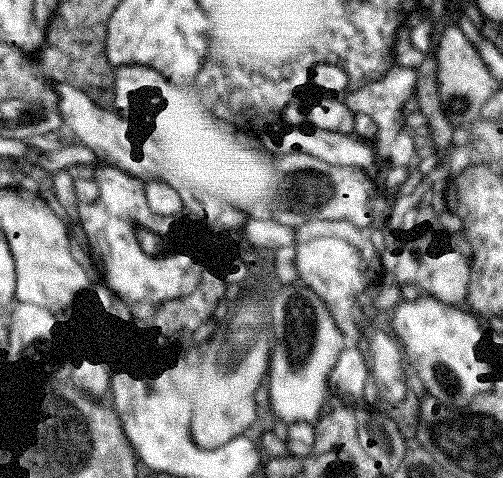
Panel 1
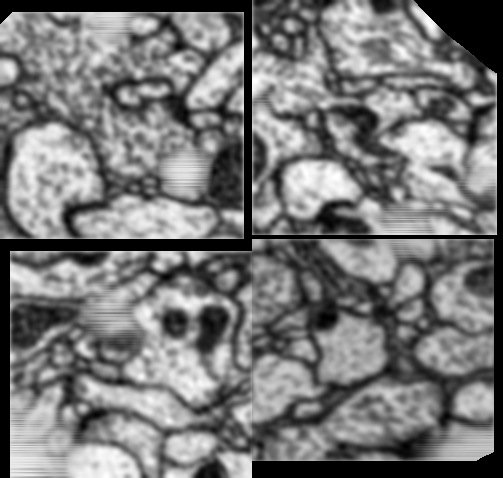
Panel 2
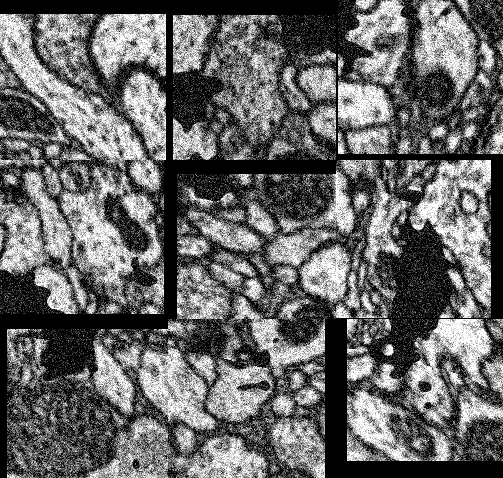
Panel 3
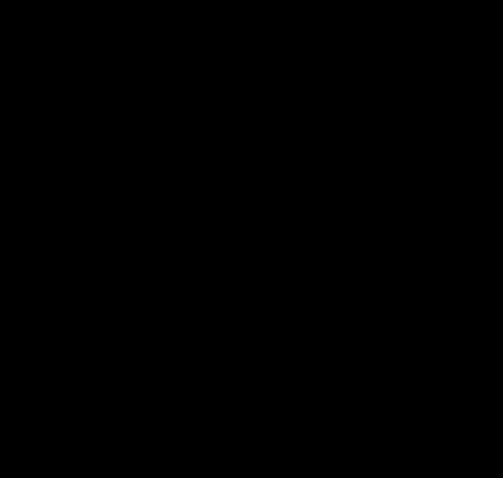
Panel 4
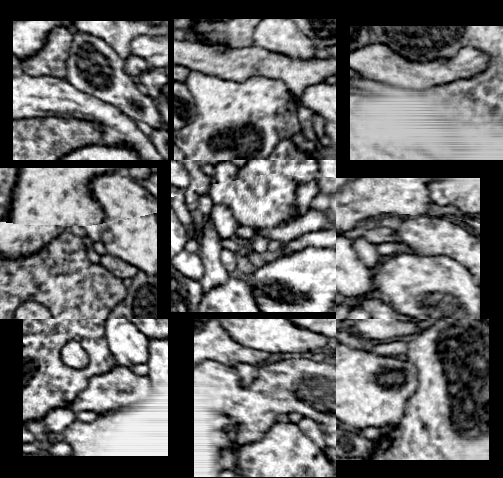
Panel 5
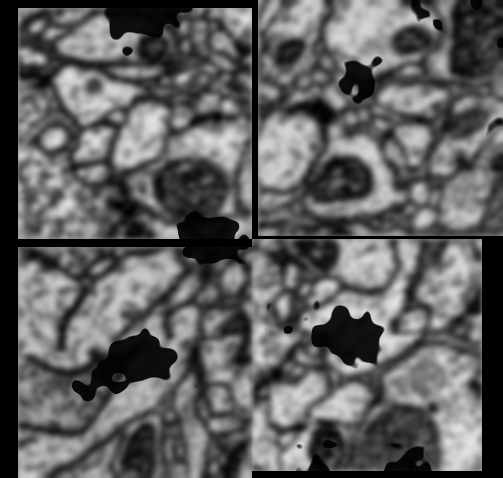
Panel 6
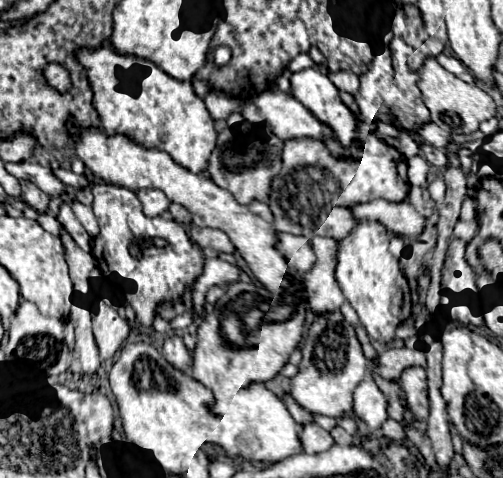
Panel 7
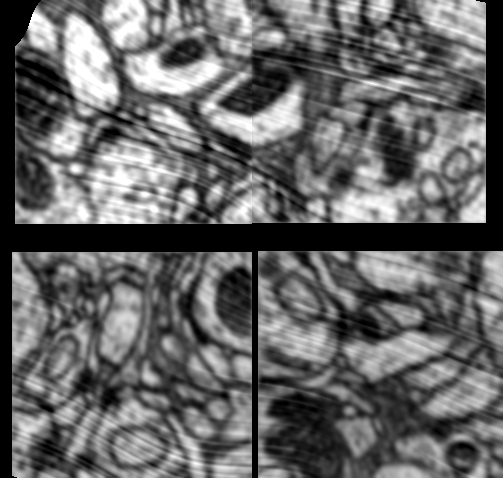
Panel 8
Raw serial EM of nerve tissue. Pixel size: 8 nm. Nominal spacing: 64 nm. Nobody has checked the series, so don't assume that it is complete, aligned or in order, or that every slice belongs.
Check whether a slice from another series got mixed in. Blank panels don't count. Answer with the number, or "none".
8

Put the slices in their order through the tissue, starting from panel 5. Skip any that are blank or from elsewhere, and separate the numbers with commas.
5, 2, 3, 6, 1, 7

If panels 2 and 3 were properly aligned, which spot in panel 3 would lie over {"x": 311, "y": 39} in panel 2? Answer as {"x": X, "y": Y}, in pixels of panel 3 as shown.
{"x": 413, "y": 173}

